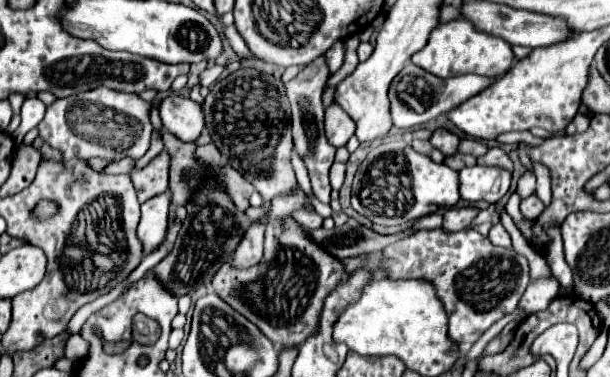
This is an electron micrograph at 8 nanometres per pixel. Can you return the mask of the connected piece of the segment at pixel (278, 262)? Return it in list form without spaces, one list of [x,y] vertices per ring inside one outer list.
[[[301,189],[287,197],[275,197],[271,201],[271,217],[265,231],[265,253],[261,265],[251,269],[233,269],[231,261],[227,261],[213,277],[215,293],[243,317],[255,323],[277,347],[301,345],[309,335],[313,335],[323,299],[337,283],[349,277],[335,257],[317,247],[307,233],[303,233],[305,229],[289,219],[289,213],[299,207],[311,209]]]

